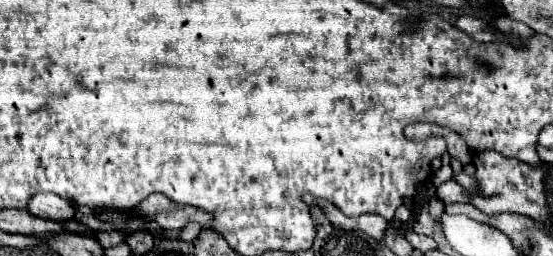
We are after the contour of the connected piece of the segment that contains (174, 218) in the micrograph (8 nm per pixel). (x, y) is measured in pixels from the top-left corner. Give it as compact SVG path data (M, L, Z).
M155 193L153 197L147 197L135 211L157 221L161 229L175 229L175 231L181 231L189 221L199 223L201 227L211 227L211 221L213 221L211 213L201 211L197 207L179 205L159 193Z

